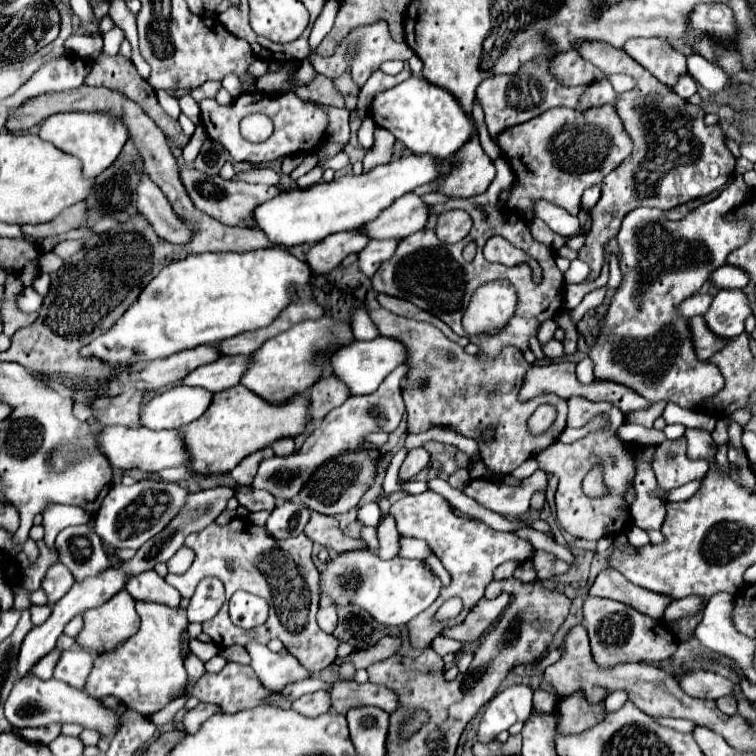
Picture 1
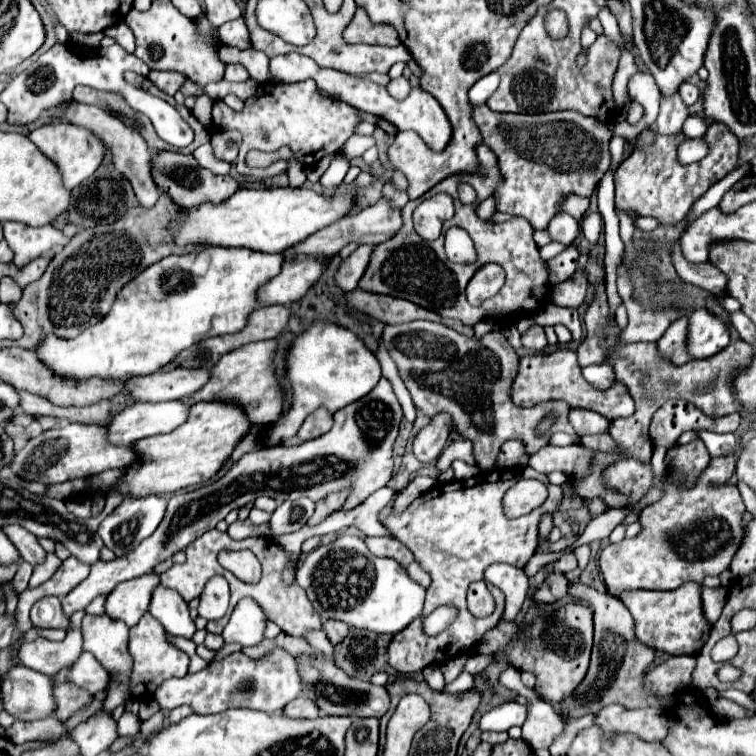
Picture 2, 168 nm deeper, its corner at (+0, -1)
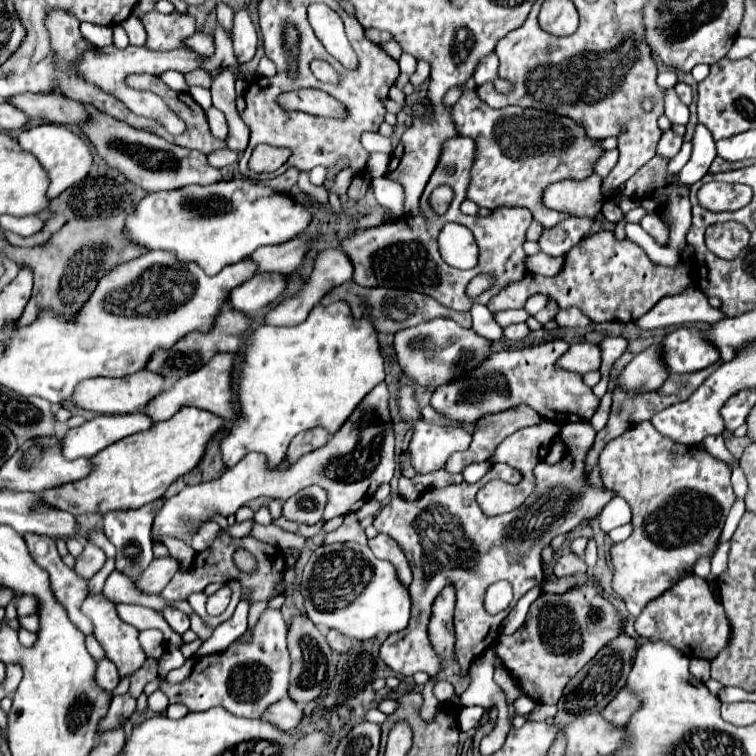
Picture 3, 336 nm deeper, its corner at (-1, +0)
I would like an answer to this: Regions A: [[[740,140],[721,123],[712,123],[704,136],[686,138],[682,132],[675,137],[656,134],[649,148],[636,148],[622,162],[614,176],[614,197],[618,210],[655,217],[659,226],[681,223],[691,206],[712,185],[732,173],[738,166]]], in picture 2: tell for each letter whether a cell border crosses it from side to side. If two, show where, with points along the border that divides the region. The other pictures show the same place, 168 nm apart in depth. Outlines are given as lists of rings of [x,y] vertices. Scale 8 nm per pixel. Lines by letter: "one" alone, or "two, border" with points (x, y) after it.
A: two, border (704, 136), (707, 153), (689, 163), (677, 159), (677, 145), (685, 137)

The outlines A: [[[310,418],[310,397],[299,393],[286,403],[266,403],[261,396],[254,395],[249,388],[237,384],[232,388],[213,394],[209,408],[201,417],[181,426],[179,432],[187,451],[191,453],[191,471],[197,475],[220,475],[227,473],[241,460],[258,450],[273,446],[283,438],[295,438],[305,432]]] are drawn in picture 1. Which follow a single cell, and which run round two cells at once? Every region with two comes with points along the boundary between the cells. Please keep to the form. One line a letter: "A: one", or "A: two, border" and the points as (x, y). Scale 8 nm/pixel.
A: one

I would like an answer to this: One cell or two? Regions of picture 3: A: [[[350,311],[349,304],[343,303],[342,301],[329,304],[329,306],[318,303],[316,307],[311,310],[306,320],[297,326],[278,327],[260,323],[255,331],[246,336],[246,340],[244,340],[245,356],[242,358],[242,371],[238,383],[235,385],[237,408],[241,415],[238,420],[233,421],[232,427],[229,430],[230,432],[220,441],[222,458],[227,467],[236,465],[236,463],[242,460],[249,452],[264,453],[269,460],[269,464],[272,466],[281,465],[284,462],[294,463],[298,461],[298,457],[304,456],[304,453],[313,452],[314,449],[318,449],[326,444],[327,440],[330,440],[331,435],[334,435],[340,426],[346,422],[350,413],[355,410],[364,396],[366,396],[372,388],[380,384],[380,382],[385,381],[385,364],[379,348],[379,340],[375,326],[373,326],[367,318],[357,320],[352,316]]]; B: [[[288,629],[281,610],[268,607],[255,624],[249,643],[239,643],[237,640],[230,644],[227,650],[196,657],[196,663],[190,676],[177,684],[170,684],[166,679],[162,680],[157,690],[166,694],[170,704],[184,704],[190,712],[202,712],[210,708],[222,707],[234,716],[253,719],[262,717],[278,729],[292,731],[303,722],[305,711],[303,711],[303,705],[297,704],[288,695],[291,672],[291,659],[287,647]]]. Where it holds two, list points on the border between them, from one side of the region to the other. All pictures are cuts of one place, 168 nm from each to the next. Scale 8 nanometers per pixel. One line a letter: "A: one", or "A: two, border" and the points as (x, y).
A: two, border (330, 435), (320, 425), (303, 429), (289, 441), (286, 450), (286, 461)
B: two, border (288, 697), (282, 697), (272, 703), (261, 714), (262, 716)

